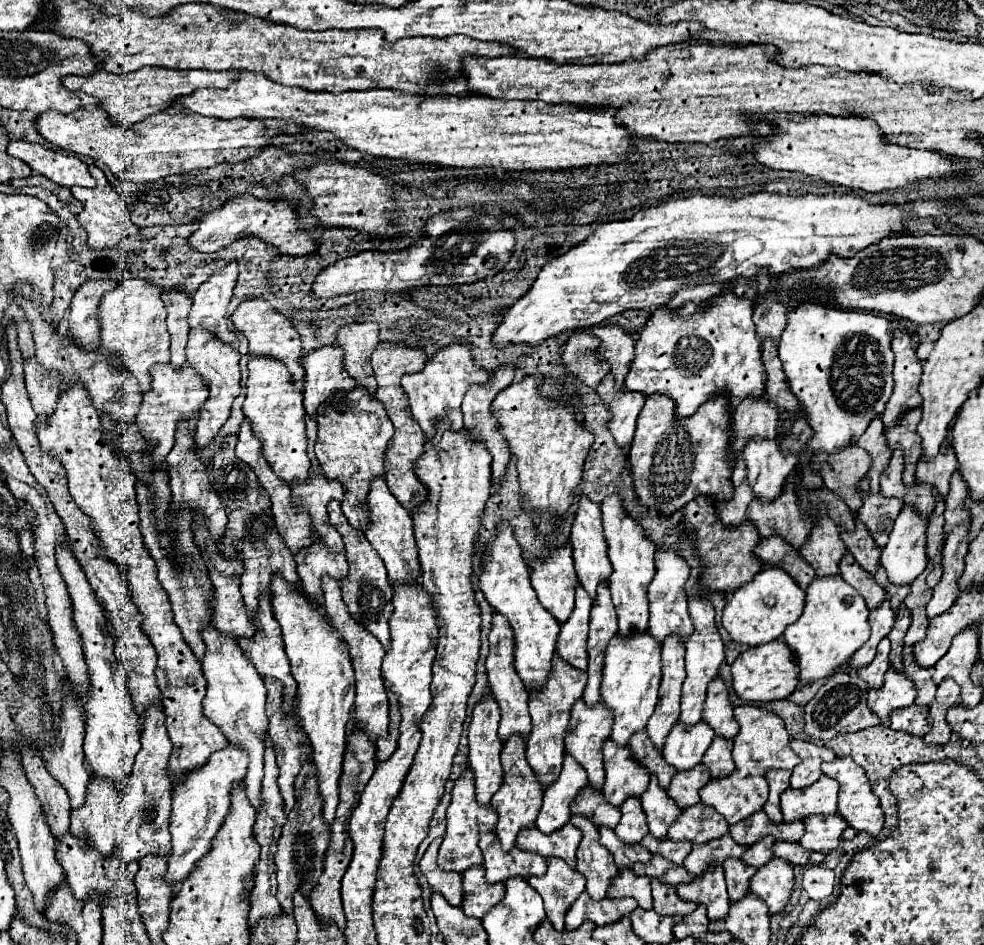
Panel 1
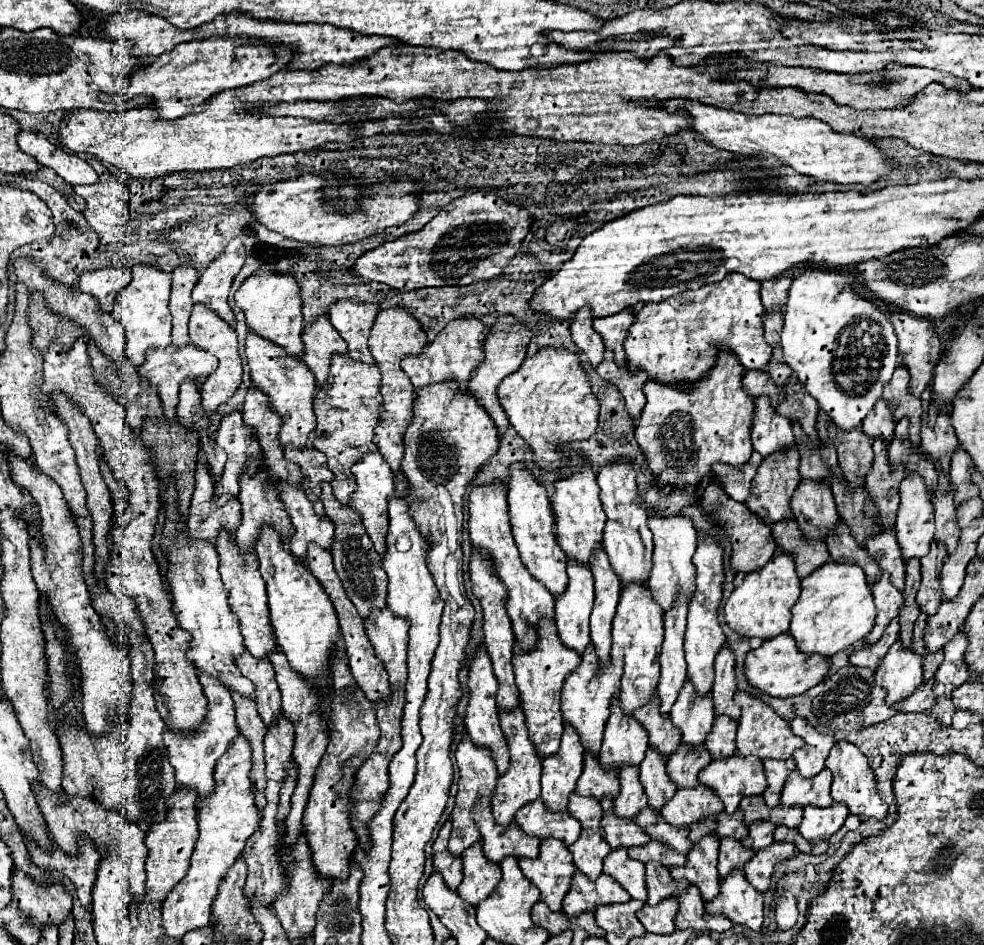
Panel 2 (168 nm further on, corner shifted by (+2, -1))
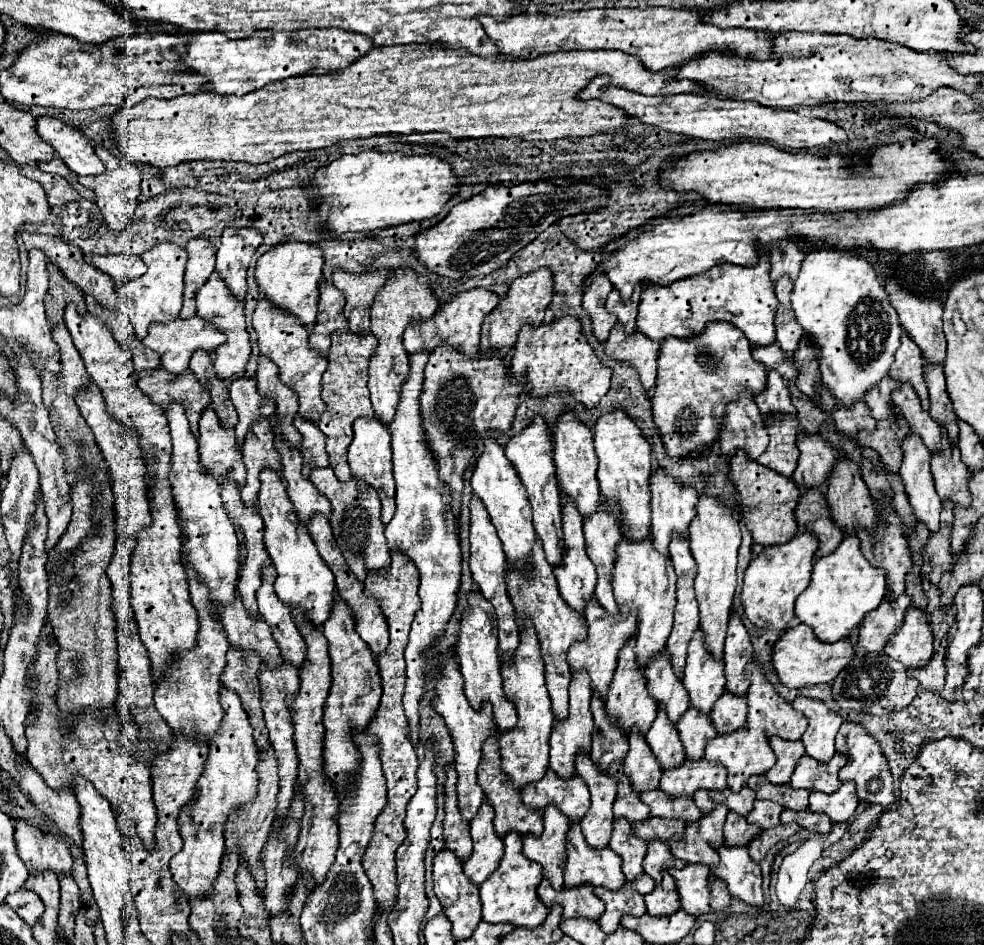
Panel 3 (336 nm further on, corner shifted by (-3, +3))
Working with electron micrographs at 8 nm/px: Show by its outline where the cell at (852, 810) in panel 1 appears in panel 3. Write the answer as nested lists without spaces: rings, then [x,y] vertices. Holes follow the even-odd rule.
[[[845,722],[837,732],[837,744],[835,746],[837,746],[839,752],[843,752],[849,758],[847,764],[839,770],[839,780],[841,782],[853,780],[857,784],[857,796],[859,796],[861,802],[881,804],[881,806],[889,806],[889,804],[895,802],[893,778],[891,778],[891,772],[889,772],[887,758],[883,756],[879,742],[861,724]]]

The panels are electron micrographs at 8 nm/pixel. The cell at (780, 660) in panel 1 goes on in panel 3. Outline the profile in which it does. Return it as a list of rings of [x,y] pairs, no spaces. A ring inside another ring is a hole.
[[[807,624],[789,628],[779,638],[779,642],[773,646],[773,668],[779,680],[787,688],[801,688],[801,686],[833,682],[837,672],[841,672],[853,658],[855,658],[855,650],[849,640],[837,640],[835,644],[823,644],[821,640],[815,640],[815,632],[811,632]]]

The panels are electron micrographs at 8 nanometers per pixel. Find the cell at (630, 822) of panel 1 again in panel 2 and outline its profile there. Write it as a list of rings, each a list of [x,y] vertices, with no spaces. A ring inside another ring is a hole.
[[[622,768],[620,794],[614,802],[614,812],[622,820],[634,820],[634,816],[648,806],[648,798],[638,780],[638,768]]]

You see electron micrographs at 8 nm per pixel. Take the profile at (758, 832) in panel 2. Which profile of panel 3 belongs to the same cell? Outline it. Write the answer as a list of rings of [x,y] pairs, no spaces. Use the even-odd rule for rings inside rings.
[[[755,800],[753,810],[747,814],[747,822],[749,824],[757,824],[763,830],[773,828],[779,824],[779,814],[781,814],[783,806],[775,804],[775,802],[767,802],[767,800]]]

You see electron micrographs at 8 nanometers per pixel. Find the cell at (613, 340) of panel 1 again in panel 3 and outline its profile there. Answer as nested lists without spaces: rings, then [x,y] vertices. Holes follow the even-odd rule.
[[[635,288],[631,300],[621,300],[621,296],[611,290],[607,302],[605,302],[605,308],[615,314],[619,318],[619,322],[625,326],[625,332],[631,334],[637,330],[637,324],[635,324],[635,318],[637,318],[637,306],[639,306],[639,294],[641,294],[641,288]]]

